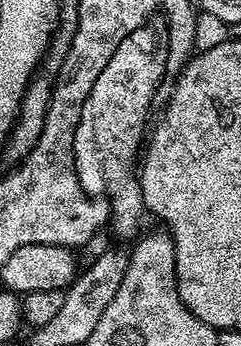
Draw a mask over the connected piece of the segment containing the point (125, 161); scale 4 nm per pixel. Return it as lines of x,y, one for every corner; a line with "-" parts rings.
148,22
133,30
133,34
129,34
129,38
125,38
121,46
117,46
113,58
109,58
109,66
105,66
105,70
97,74
97,82
93,82
93,90
85,106
81,106
81,118
77,122
73,138
75,169
81,186
89,195
102,198
111,205
109,228
112,228
121,239
132,239
131,241
140,235
139,227
143,224
143,216
145,217
143,187
139,185
135,159
140,159
139,147
143,148
145,144
143,131
147,128
147,115
151,112
155,91
158,90
163,75
169,72
166,31
162,27
154,28
153,25
154,23

